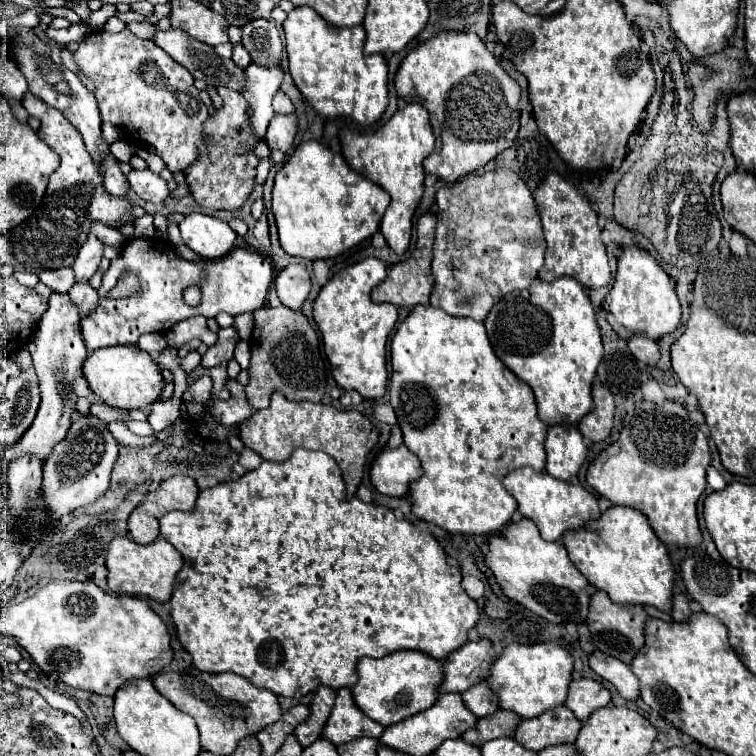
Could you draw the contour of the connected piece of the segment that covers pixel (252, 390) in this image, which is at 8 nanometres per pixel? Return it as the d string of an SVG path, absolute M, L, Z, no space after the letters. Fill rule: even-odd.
M261 307L253 313L255 329L251 337L251 367L249 385L245 387L247 401L253 409L269 407L273 391L283 391L291 401L319 403L325 393L325 365L319 353L319 339L307 317L289 307Z

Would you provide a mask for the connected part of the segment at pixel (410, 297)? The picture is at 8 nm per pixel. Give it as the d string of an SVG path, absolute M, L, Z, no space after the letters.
M425 213L417 223L417 245L409 259L395 263L389 267L389 273L383 283L379 283L371 297L377 303L393 303L399 307L415 307L415 305L429 305L429 295L433 289L433 275L431 275L431 257L433 257L433 241L435 241L435 215Z

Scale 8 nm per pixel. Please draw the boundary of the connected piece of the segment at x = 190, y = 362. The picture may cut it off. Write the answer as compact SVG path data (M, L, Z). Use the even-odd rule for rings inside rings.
M189 351L187 357L181 359L181 367L185 369L185 373L191 373L199 365L199 361L201 361L201 355L197 351Z

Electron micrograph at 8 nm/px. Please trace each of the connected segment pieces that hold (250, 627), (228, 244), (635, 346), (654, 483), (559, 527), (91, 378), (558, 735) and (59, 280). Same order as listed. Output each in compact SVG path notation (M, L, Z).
M295 449L287 461L273 463L263 461L257 469L245 473L237 481L219 483L211 489L203 489L199 493L197 505L193 511L169 511L161 519L161 535L183 555L183 569L177 573L171 597L171 617L177 625L177 637L181 645L191 653L193 665L199 671L207 673L225 673L233 671L245 679L249 679L255 687L269 689L275 695L299 699L321 685L341 689L353 687L357 683L357 661L361 657L385 657L389 653L401 649L415 649L435 659L445 659L449 653L457 651L467 643L467 633L479 621L477 603L465 593L461 587L461 571L451 571L447 565L447 555L433 535L419 531L409 521L399 521L391 509L363 503L361 499L346 498L345 483L341 479L341 471L325 453Z
M189 213L179 223L185 243L205 259L219 259L235 247L237 233L227 221L203 213Z
M633 335L629 339L629 351L633 353L635 359L639 359L647 365L655 365L659 361L659 345L655 339L651 339L647 335Z
M641 401L631 415L625 417L621 437L605 447L599 457L587 469L587 483L613 505L629 505L647 515L649 525L663 543L679 547L695 547L701 543L701 531L697 523L697 501L707 487L707 467L711 463L709 441L705 433L689 419L687 409L677 401L665 401L663 405Z
M521 467L507 473L503 479L503 487L515 497L519 513L527 519L533 519L545 541L559 541L567 529L579 529L587 521L597 519L601 515L595 495L589 493L583 485L559 481L549 473L533 471L531 467Z
M113 345L105 349L93 351L83 365L83 375L91 387L91 391L107 405L117 409L141 409L155 403L161 397L165 379L151 359L151 355L137 345Z
M565 705L545 711L541 717L523 719L515 731L515 739L531 749L541 751L549 745L575 743L583 723Z
M61 267L61 269L53 269L53 271L43 271L39 275L39 279L45 285L49 285L53 291L67 293L69 287L73 287L73 283L75 283L75 273L73 273L73 267Z

